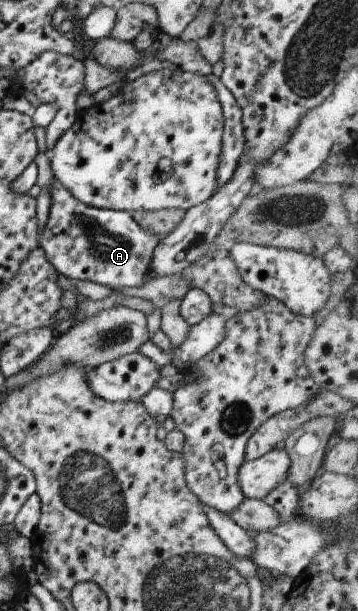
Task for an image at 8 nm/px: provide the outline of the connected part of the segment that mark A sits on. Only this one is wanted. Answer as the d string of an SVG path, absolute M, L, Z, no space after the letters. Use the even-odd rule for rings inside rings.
M53 178L51 187L51 205L49 217L43 233L39 235L38 241L45 251L47 260L57 269L59 275L67 276L77 282L87 280L113 290L124 286L143 286L152 278L149 276L151 258L160 240L157 235L145 232L140 224L127 211L116 211L83 204L77 200L63 184Z

